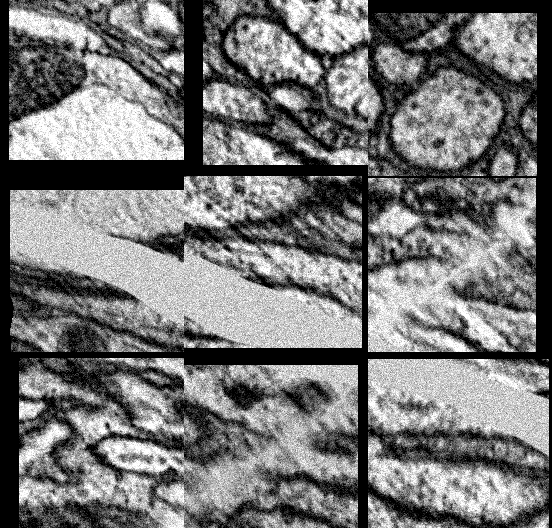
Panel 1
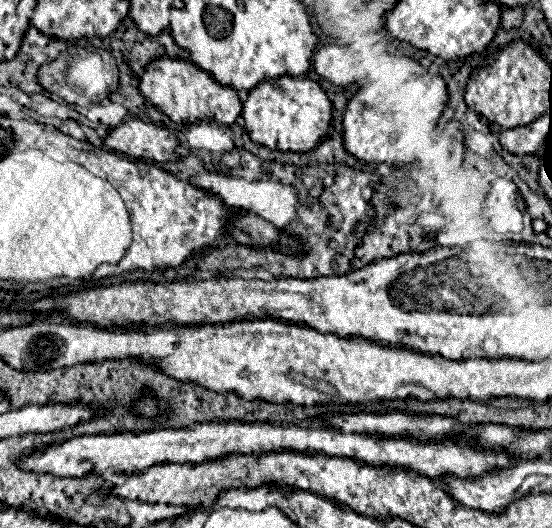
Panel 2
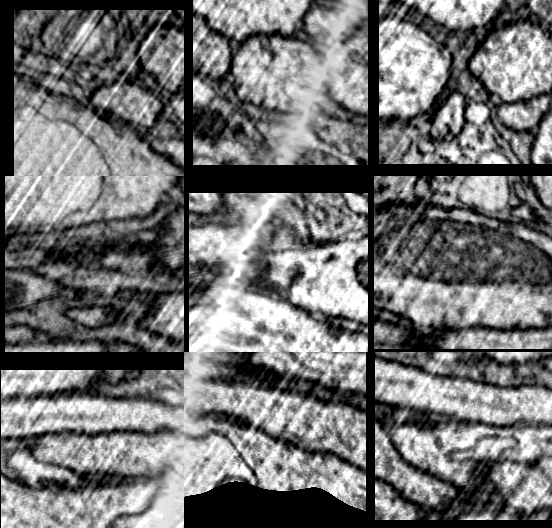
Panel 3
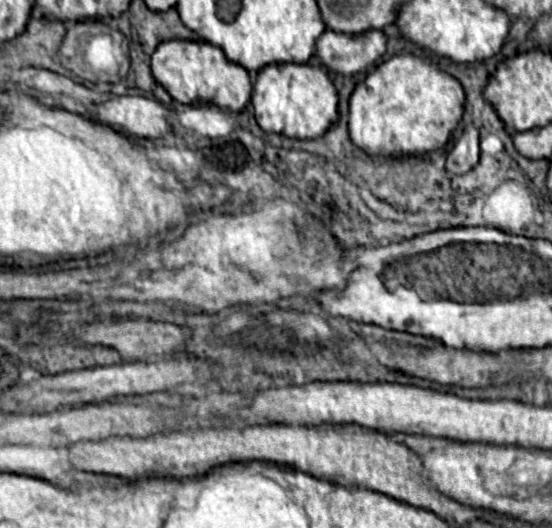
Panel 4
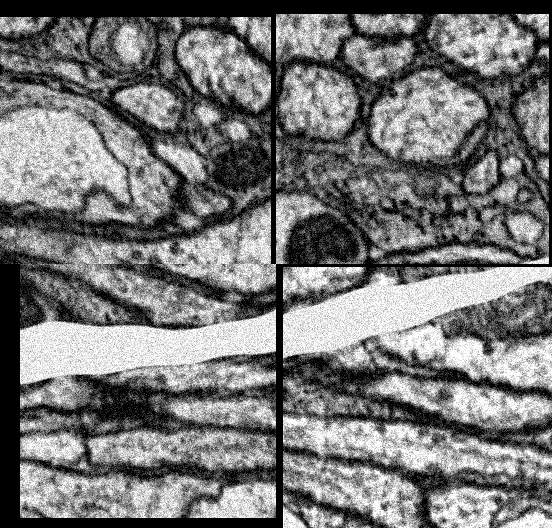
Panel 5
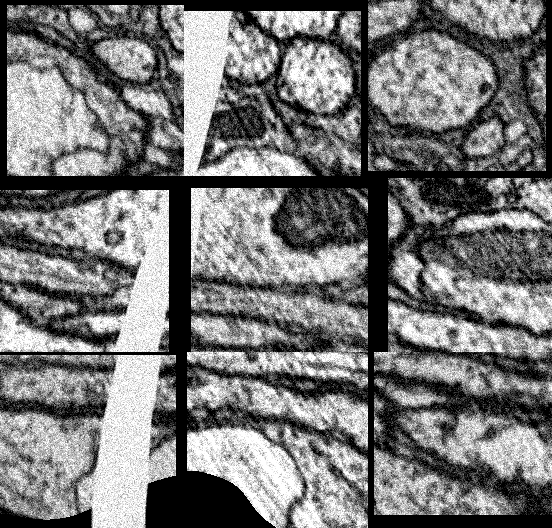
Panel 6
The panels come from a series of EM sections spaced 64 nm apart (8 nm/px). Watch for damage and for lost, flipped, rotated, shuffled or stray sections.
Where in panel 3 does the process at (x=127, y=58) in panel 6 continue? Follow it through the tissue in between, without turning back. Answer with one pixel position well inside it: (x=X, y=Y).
(x=130, y=103)

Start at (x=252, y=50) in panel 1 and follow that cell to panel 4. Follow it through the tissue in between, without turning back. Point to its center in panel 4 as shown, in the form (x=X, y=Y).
(x=193, y=72)

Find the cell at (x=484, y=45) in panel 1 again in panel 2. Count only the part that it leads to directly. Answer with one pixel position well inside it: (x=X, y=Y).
(x=442, y=10)

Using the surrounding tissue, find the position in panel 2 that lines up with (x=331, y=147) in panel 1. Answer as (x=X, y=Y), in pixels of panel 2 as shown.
(x=256, y=180)

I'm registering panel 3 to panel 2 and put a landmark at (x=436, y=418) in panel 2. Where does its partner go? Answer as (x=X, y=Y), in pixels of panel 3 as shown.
(x=401, y=374)

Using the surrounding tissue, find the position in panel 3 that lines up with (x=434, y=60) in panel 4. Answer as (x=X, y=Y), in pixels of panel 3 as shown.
(x=423, y=28)

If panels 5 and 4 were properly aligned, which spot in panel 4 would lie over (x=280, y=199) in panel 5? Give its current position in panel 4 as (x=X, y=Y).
(x=261, y=193)

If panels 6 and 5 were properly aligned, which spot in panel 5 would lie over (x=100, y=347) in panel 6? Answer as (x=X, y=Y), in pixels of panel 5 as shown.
(x=181, y=393)

